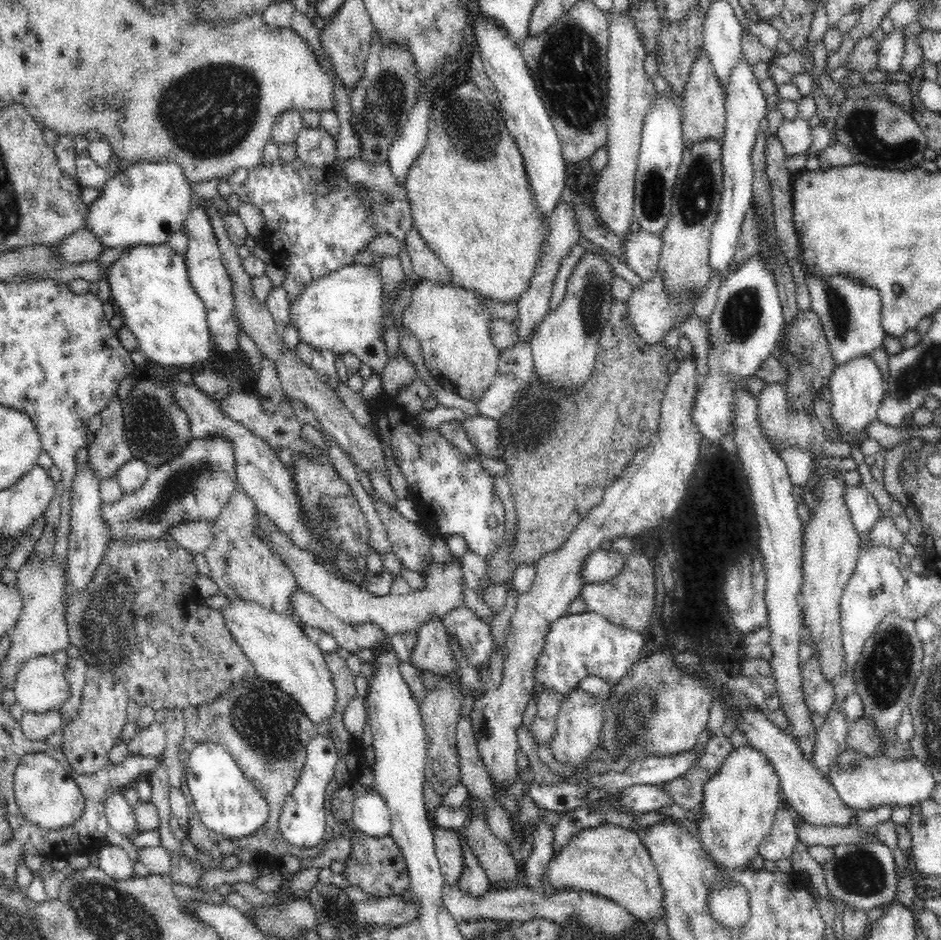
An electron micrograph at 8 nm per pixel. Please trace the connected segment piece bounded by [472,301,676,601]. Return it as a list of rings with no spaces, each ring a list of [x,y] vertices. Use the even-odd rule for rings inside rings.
[[[627,301],[614,302],[609,319],[602,327],[595,367],[590,378],[584,380],[580,387],[548,387],[539,381],[534,368],[530,385],[523,389],[511,412],[505,413],[497,421],[498,443],[501,443],[504,451],[502,461],[508,466],[504,476],[510,484],[518,522],[514,544],[503,539],[502,545],[490,556],[484,557],[486,572],[478,578],[478,586],[472,588],[476,600],[484,601],[483,596],[488,587],[496,583],[506,584],[517,566],[536,564],[542,556],[566,544],[586,513],[602,500],[607,486],[624,475],[634,456],[644,450],[656,434],[661,418],[661,403],[671,379],[668,362],[676,358],[676,351],[666,350],[661,342],[644,342],[629,316]]]

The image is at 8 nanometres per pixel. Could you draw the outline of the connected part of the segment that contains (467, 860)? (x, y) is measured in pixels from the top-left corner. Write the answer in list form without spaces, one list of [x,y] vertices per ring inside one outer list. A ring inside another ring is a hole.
[[[460,835],[462,845],[463,870],[457,886],[468,894],[480,896],[487,894],[490,883],[486,871],[480,867],[480,861],[476,858],[467,836]]]

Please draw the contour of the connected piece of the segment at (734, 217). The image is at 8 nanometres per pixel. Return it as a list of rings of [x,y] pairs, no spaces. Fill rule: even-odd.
[[[741,50],[741,58],[730,70],[725,86],[725,138],[723,140],[723,188],[720,208],[710,235],[711,269],[726,272],[734,258],[736,242],[740,236],[744,214],[753,201],[753,162],[752,151],[760,133],[762,118],[767,116],[767,104],[761,85],[754,76],[754,64],[748,62]]]

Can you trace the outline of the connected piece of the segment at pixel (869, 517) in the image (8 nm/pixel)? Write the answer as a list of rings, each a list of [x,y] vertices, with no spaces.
[[[862,483],[857,486],[848,485],[845,497],[856,531],[861,536],[867,536],[878,522],[882,522],[885,512],[876,497]]]

